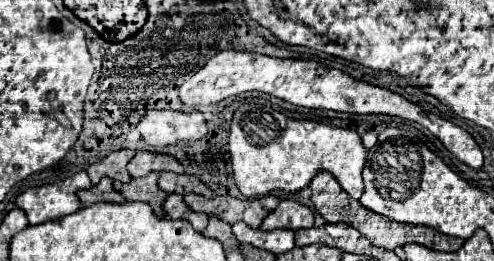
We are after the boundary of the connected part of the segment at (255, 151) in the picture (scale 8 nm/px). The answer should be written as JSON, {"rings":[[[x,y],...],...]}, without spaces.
{"rings":[[[247,99],[235,109],[229,151],[235,185],[245,197],[263,197],[273,191],[297,193],[305,189],[319,171],[333,173],[349,197],[361,199],[363,195],[361,171],[367,161],[367,151],[353,129],[289,119],[271,107],[259,107],[255,99]]]}

